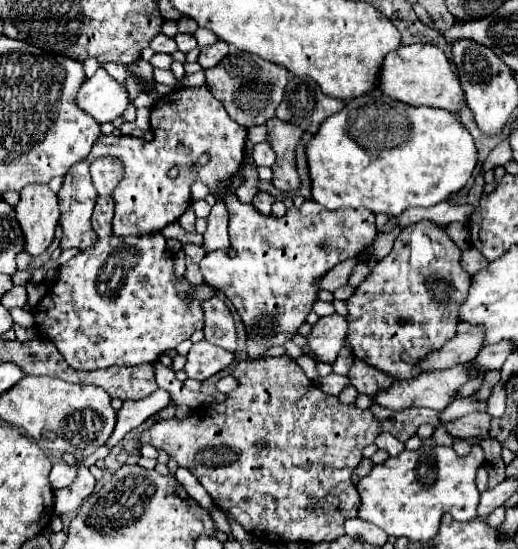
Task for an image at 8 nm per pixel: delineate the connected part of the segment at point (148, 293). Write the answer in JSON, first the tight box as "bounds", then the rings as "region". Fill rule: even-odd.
{"bounds":[34,158,216,370],"region":[[[98,158],[94,164],[90,164],[90,174],[92,174],[92,182],[94,182],[94,186],[96,186],[96,190],[98,190],[98,202],[96,202],[94,216],[92,216],[92,226],[94,226],[94,230],[96,230],[96,234],[98,234],[98,242],[94,244],[94,248],[78,252],[74,258],[70,258],[64,266],[58,268],[58,274],[56,274],[54,284],[48,288],[46,296],[44,296],[44,298],[38,302],[38,306],[34,308],[36,330],[38,330],[44,338],[48,338],[48,340],[58,348],[58,352],[66,358],[66,362],[68,362],[72,368],[76,368],[76,370],[96,370],[96,368],[108,368],[108,366],[112,366],[112,364],[116,364],[116,366],[136,366],[136,364],[142,364],[142,362],[154,362],[154,360],[158,360],[164,352],[174,350],[180,342],[188,340],[194,330],[200,330],[200,328],[204,326],[200,302],[206,300],[206,298],[210,298],[210,296],[214,296],[216,292],[214,292],[214,288],[210,288],[210,286],[206,286],[206,284],[202,284],[202,286],[192,286],[192,288],[196,290],[196,300],[194,300],[192,308],[184,306],[184,292],[190,288],[190,284],[188,284],[188,282],[184,282],[184,284],[178,284],[178,282],[176,282],[176,276],[174,276],[174,256],[172,256],[172,252],[166,248],[166,238],[164,238],[160,232],[156,232],[156,234],[146,234],[146,238],[138,238],[138,236],[134,236],[134,238],[114,238],[114,236],[110,234],[110,214],[112,214],[112,210],[114,210],[114,204],[112,204],[110,194],[112,194],[114,186],[116,186],[116,184],[120,182],[120,178],[122,178],[122,164],[120,164],[118,160],[114,160],[114,158]]]}

